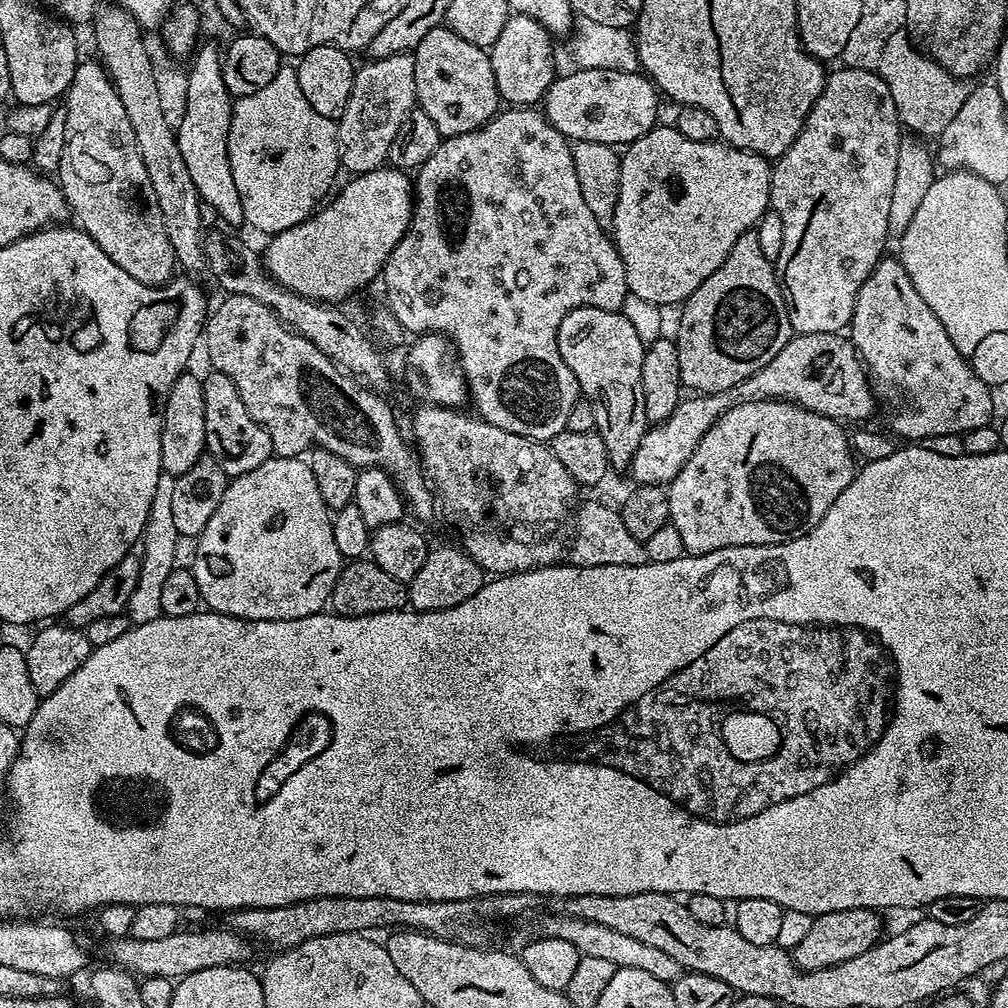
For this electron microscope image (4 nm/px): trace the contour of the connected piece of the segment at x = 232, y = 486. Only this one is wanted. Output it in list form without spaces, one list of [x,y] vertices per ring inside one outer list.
[[[273,455],[271,460],[262,462],[262,466],[257,466],[255,470],[231,477],[226,486],[226,494],[222,494],[222,502],[218,502],[218,510],[214,510],[210,522],[206,522],[206,530],[202,530],[195,544],[196,557],[190,561],[190,567],[198,582],[201,601],[213,612],[221,612],[243,620],[293,620],[325,611],[329,607],[334,582],[342,567],[342,557],[338,545],[334,542],[330,509],[322,502],[322,494],[318,494],[318,482],[314,482],[314,474],[310,470],[307,459],[294,456]]]

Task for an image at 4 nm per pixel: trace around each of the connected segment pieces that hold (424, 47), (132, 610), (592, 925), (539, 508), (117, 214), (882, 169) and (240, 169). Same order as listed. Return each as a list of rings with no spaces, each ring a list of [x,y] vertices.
[[[441,26],[430,30],[422,42],[418,42],[414,53],[414,86],[416,87],[416,103],[438,126],[441,137],[466,134],[475,128],[481,128],[496,115],[501,107],[500,91],[494,82],[492,57],[487,51],[474,42],[466,42],[466,38],[458,38],[454,30]]]
[[[161,471],[154,490],[150,514],[147,516],[146,526],[140,539],[140,568],[138,584],[130,596],[126,615],[132,624],[152,622],[163,615],[161,610],[162,585],[169,578],[177,565],[176,550],[180,535],[174,524],[174,514],[171,513],[171,495],[174,494],[176,477],[166,471]]]
[[[561,914],[561,916],[544,916],[540,920],[540,936],[549,936],[550,938],[563,938],[577,948],[581,956],[590,958],[607,958],[614,962],[618,968],[629,968],[630,970],[643,970],[654,978],[658,978],[663,984],[671,985],[672,981],[682,975],[682,969],[670,954],[665,954],[663,950],[658,950],[654,946],[649,946],[646,942],[638,938],[630,938],[622,934],[619,930],[610,930],[610,926],[602,926],[598,922],[583,920],[577,916]]]
[[[421,403],[420,409],[412,416],[412,432],[416,435],[414,439],[415,447],[420,453],[420,463],[424,465],[424,471],[427,479],[430,481],[431,487],[434,489],[435,495],[439,497],[438,508],[444,511],[444,516],[460,531],[459,543],[470,558],[474,558],[474,562],[478,562],[478,566],[483,568],[485,573],[495,574],[496,576],[507,576],[510,572],[529,572],[535,568],[548,568],[551,564],[561,563],[560,556],[560,523],[564,519],[569,519],[570,508],[568,512],[568,503],[576,496],[578,485],[566,466],[562,466],[562,462],[558,462],[558,458],[554,458],[551,447],[547,443],[531,440],[522,434],[510,434],[506,430],[502,430],[498,426],[494,426],[490,422],[477,418],[475,415],[467,416],[464,410],[454,408],[443,408],[437,404]]]
[[[92,58],[92,60],[81,59],[77,63],[74,78],[66,93],[66,150],[62,150],[58,183],[74,220],[76,216],[77,221],[75,220],[75,223],[80,231],[85,232],[90,238],[94,238],[94,242],[98,242],[98,246],[102,246],[103,252],[115,264],[122,266],[122,270],[126,270],[126,274],[130,274],[130,278],[135,278],[137,282],[142,282],[151,288],[157,288],[160,284],[167,284],[169,280],[173,279],[175,272],[172,271],[177,271],[178,268],[176,255],[170,246],[170,238],[166,238],[166,226],[162,222],[162,210],[158,210],[158,198],[154,198],[154,186],[150,186],[150,177],[146,174],[142,154],[138,154],[138,142],[134,138],[134,130],[130,126],[130,117],[122,106],[122,98],[118,98],[118,90],[112,85],[112,79],[109,78],[107,70],[96,58]]]
[[[837,67],[837,72],[827,73],[822,94],[814,102],[798,138],[775,161],[772,170],[771,211],[782,218],[782,254],[778,261],[778,275],[784,289],[784,301],[788,304],[788,317],[793,333],[796,334],[830,334],[843,333],[851,325],[854,314],[854,302],[862,282],[870,278],[876,263],[885,255],[884,247],[890,243],[888,223],[890,222],[890,197],[894,195],[894,173],[898,171],[898,150],[902,139],[902,125],[898,110],[895,109],[893,95],[886,82],[876,70],[858,70],[857,68]]]
[[[281,66],[278,74],[274,74],[274,79],[262,86],[262,90],[241,96],[233,103],[228,157],[230,170],[234,174],[234,186],[238,186],[238,194],[242,198],[242,214],[247,227],[275,234],[290,230],[290,226],[298,226],[317,211],[321,201],[333,191],[332,179],[336,172],[341,171],[336,126],[337,121],[322,118],[322,114],[306,102],[302,86],[298,86],[298,74],[292,66]]]

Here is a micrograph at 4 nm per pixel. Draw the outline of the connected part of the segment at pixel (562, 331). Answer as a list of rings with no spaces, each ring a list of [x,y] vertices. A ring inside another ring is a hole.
[[[575,308],[562,318],[562,326],[558,326],[558,354],[562,354],[562,362],[570,366],[581,397],[594,406],[594,431],[606,442],[608,467],[613,473],[627,473],[631,469],[634,454],[650,427],[642,398],[645,347],[623,311]]]

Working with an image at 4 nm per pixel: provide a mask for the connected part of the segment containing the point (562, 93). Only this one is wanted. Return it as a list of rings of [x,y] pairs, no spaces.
[[[577,67],[576,72],[557,75],[552,85],[546,90],[542,101],[542,111],[545,118],[570,142],[582,144],[611,144],[627,146],[642,138],[657,127],[660,116],[661,93],[655,84],[648,79],[643,71],[619,72],[618,70],[600,68],[588,69]]]

